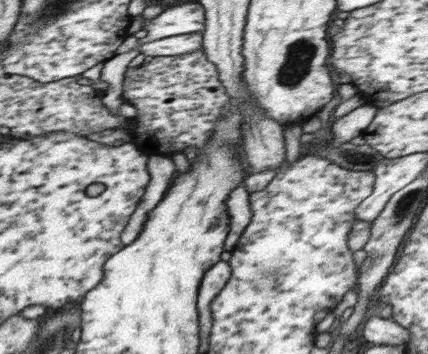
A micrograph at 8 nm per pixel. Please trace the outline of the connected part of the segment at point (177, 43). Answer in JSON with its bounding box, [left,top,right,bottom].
[117,31,203,56]

